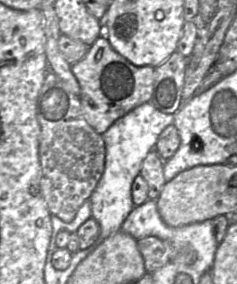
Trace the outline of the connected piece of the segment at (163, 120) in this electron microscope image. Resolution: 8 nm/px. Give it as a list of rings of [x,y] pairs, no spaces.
[[[146,102],[116,120],[111,127],[102,134],[105,143],[105,166],[103,174],[92,192],[91,203],[92,217],[100,227],[97,240],[88,248],[72,255],[71,266],[78,266],[91,254],[107,237],[121,229],[129,213],[134,208],[131,187],[134,179],[140,174],[142,162],[147,154],[155,149],[161,132],[173,124],[174,114],[159,111],[151,102]]]

